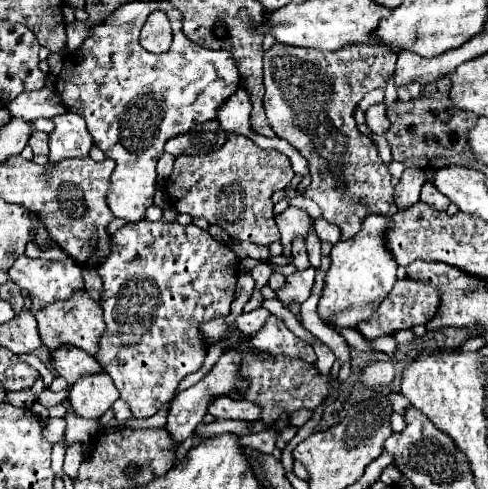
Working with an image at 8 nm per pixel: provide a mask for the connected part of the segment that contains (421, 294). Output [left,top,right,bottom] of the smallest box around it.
[358,279,440,339]

